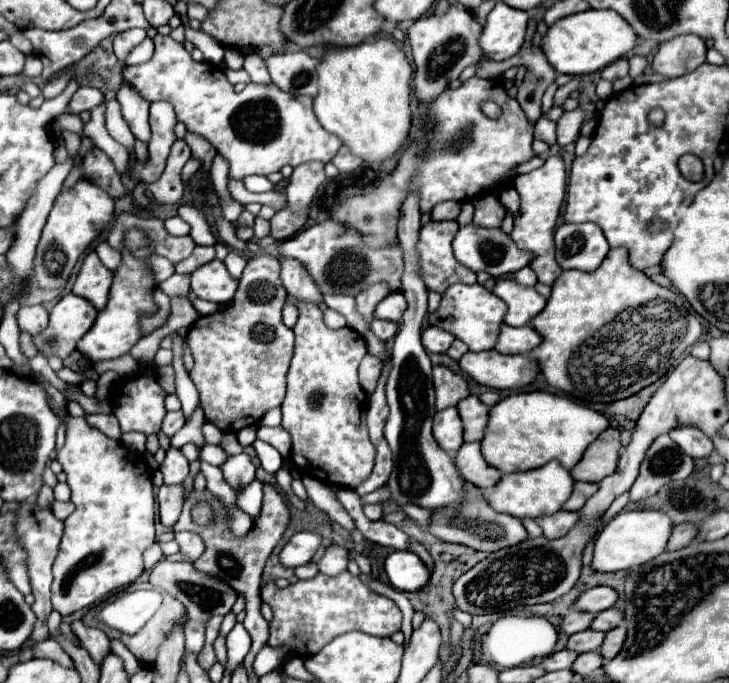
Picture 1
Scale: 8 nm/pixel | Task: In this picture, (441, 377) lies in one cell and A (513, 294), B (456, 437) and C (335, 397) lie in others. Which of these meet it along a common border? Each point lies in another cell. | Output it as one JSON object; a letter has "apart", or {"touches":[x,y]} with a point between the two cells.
{"A":"apart","B":{"touches":[446,408]},"C":"apart"}

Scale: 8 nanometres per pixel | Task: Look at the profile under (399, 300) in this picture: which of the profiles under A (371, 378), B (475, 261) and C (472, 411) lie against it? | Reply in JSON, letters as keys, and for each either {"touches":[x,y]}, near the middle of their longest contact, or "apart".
{"A":"apart","B":"apart","C":"apart"}

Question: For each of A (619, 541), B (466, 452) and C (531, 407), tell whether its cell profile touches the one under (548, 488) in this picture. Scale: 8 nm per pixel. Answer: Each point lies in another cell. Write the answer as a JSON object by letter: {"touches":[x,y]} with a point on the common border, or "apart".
{"A":"apart","B":{"touches":[493,483]},"C":{"touches":[538,466]}}

